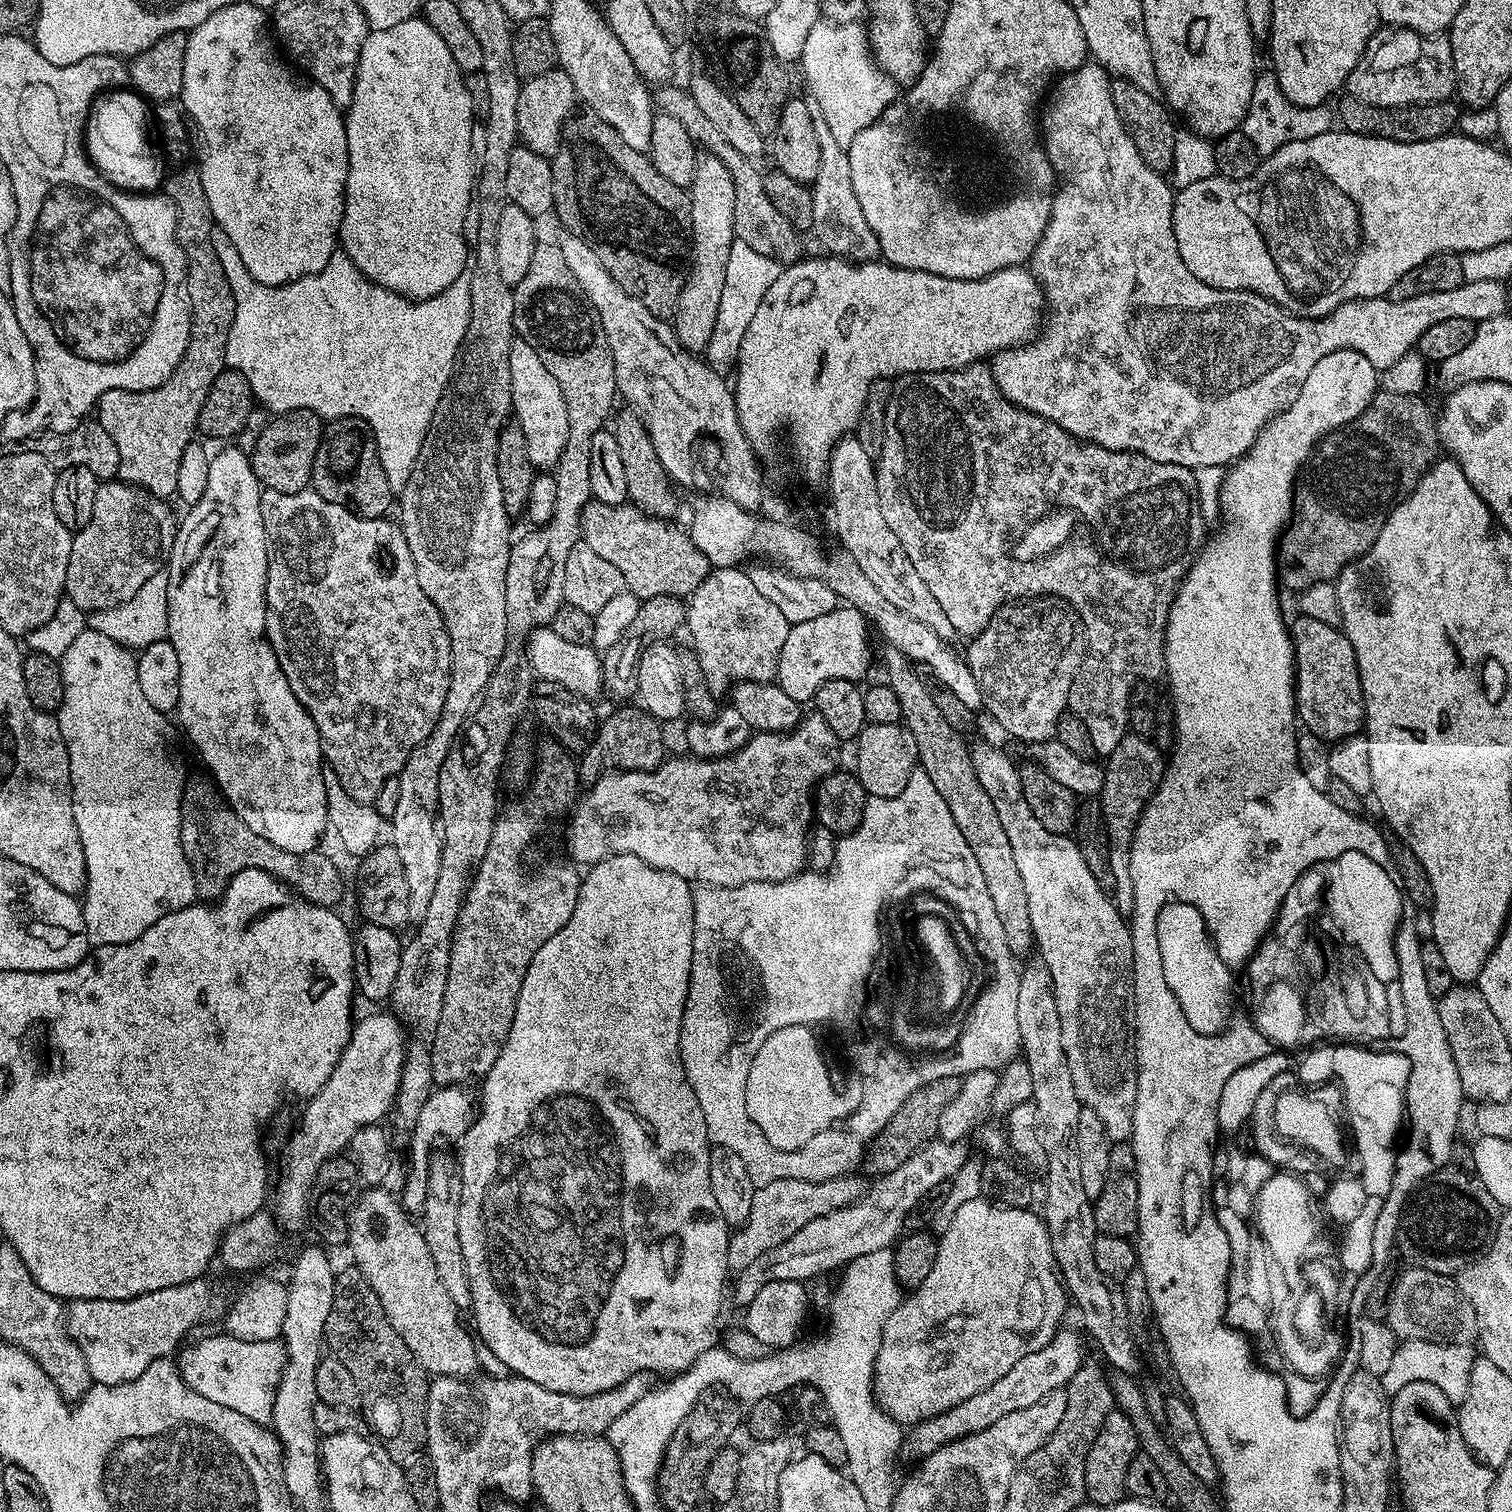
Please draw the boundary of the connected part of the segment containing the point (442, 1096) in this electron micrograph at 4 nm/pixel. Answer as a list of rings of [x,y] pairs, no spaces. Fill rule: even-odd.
[[[440,1086],[426,1098],[421,1112],[418,1114],[418,1122],[414,1124],[414,1130],[407,1145],[408,1151],[408,1177],[404,1180],[404,1198],[402,1204],[409,1213],[416,1214],[421,1211],[430,1194],[430,1161],[433,1159],[432,1147],[440,1139],[459,1141],[461,1136],[468,1132],[468,1127],[474,1119],[474,1096],[468,1093],[464,1086]]]

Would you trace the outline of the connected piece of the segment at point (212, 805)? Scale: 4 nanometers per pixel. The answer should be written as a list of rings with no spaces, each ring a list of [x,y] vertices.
[[[196,780],[184,789],[184,797],[180,803],[180,837],[182,838],[182,850],[186,854],[186,862],[190,862],[190,870],[194,874],[194,886],[196,895],[201,901],[212,902],[223,897],[224,890],[237,872],[247,868],[266,870],[274,878],[278,878],[281,884],[287,884],[297,896],[308,900],[311,904],[323,904],[325,906],[336,906],[340,895],[344,892],[344,880],[340,877],[340,868],[328,856],[323,856],[323,851],[317,850],[306,854],[290,854],[290,850],[278,850],[278,846],[271,845],[264,838],[258,838],[254,830],[242,822],[231,808],[218,801],[217,793],[211,783],[203,784]]]

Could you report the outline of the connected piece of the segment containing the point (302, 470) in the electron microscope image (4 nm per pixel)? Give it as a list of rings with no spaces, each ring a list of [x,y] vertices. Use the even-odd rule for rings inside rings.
[[[299,408],[273,415],[271,419],[261,430],[256,445],[250,448],[254,474],[264,488],[278,490],[282,494],[305,491],[312,483],[312,467],[322,435],[322,417]]]

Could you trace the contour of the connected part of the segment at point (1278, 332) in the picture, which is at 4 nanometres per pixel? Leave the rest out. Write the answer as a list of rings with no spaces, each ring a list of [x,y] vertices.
[[[1086,62],[1078,70],[1063,73],[1051,85],[1042,104],[1042,143],[1045,152],[1048,153],[1048,161],[1056,171],[1057,185],[1054,189],[1052,213],[1048,225],[1038,246],[1032,251],[1030,271],[1044,292],[1046,319],[1042,331],[1031,344],[1021,344],[1019,348],[1007,348],[991,357],[990,367],[994,382],[1000,393],[1011,404],[1017,404],[1022,410],[1033,412],[1054,422],[1062,430],[1086,444],[1097,444],[1119,452],[1137,452],[1154,462],[1177,464],[1193,470],[1220,467],[1223,469],[1252,447],[1258,434],[1272,417],[1288,409],[1299,398],[1306,378],[1310,378],[1310,370],[1314,370],[1314,366],[1318,366],[1318,362],[1326,358],[1326,354],[1345,350],[1357,352],[1362,354],[1362,358],[1366,358],[1370,366],[1383,370],[1392,367],[1403,355],[1413,351],[1419,345],[1422,334],[1426,334],[1430,326],[1438,326],[1438,322],[1447,322],[1450,318],[1466,318],[1479,322],[1495,316],[1503,316],[1509,311],[1508,292],[1504,289],[1505,285],[1498,280],[1466,282],[1458,286],[1458,290],[1420,294],[1418,298],[1409,300],[1393,300],[1383,296],[1375,296],[1372,300],[1348,300],[1330,315],[1319,318],[1305,318],[1293,314],[1256,292],[1231,292],[1206,286],[1206,282],[1194,278],[1194,274],[1186,270],[1186,264],[1178,254],[1178,244],[1174,242],[1172,226],[1174,189],[1161,173],[1155,172],[1144,161],[1142,154],[1138,154],[1138,146],[1134,146],[1131,134],[1122,126],[1118,118],[1118,110],[1114,110],[1114,100],[1110,98],[1111,89],[1109,73],[1095,62]]]

